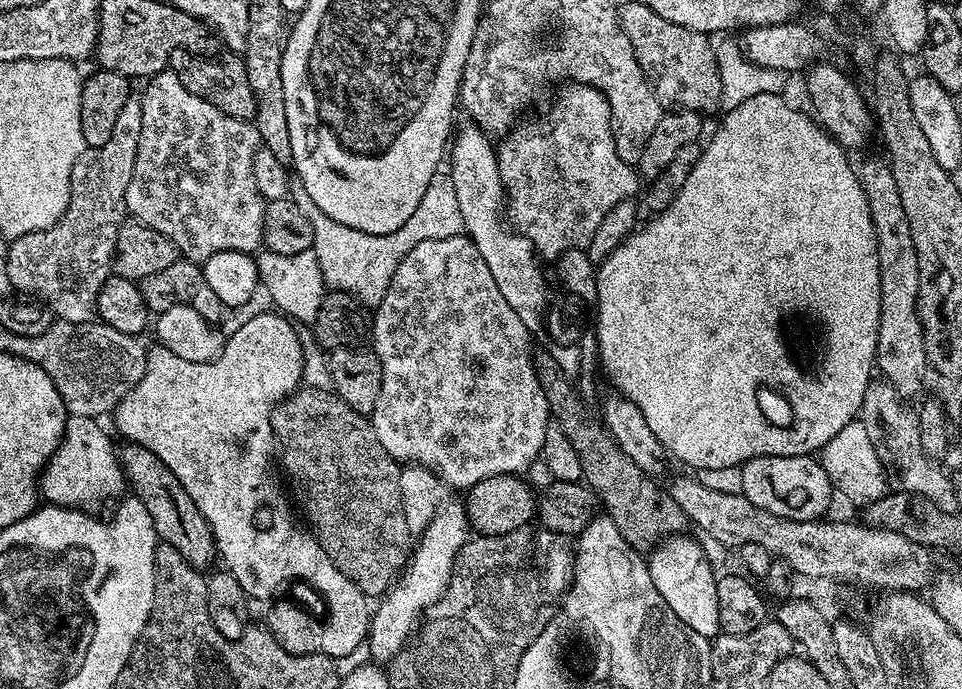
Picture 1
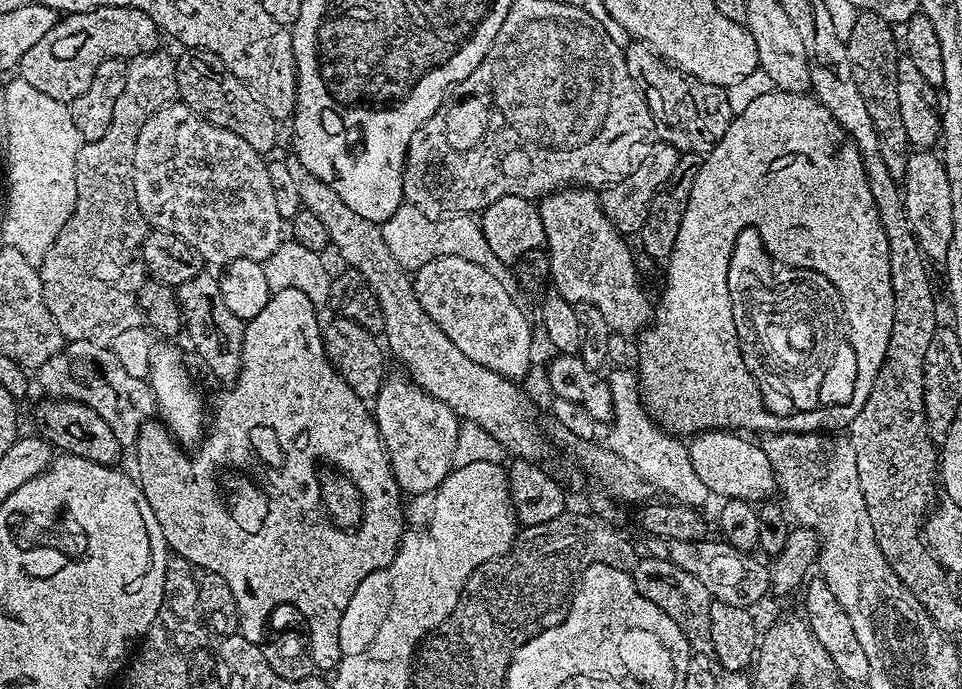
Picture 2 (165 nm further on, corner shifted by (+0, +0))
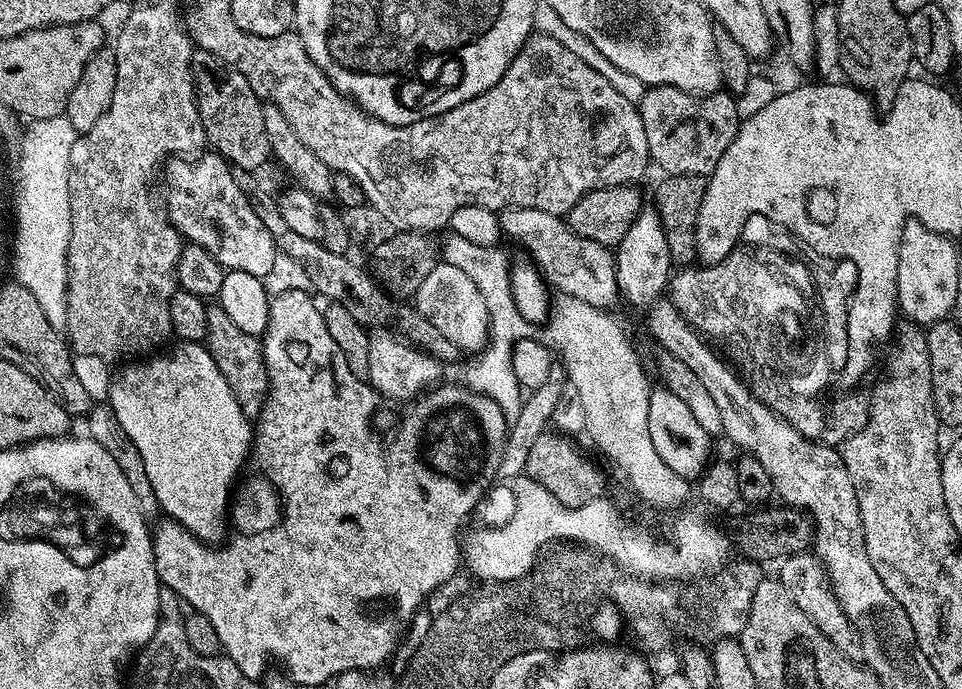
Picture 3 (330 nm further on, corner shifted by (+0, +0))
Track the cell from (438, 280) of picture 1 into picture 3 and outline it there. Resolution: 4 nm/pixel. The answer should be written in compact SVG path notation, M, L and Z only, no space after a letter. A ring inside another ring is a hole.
M443 262L426 274L422 286L418 286L414 297L415 311L425 316L433 326L448 339L457 350L464 348L473 354L479 353L489 343L489 316L487 304L470 277L462 274L458 266Z

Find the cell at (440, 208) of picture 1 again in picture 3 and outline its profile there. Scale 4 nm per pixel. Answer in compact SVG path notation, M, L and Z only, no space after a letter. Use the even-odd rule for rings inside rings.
M448 234L448 237L443 237L442 240L442 260L450 266L458 266L462 274L470 277L487 304L490 341L488 347L479 353L480 360L476 370L479 378L491 388L487 388L486 394L496 402L511 426L518 420L524 401L523 389L517 382L517 375L514 374L513 348L518 341L535 339L538 328L523 318L514 303L510 278L512 260L501 248L478 245L467 238Z

